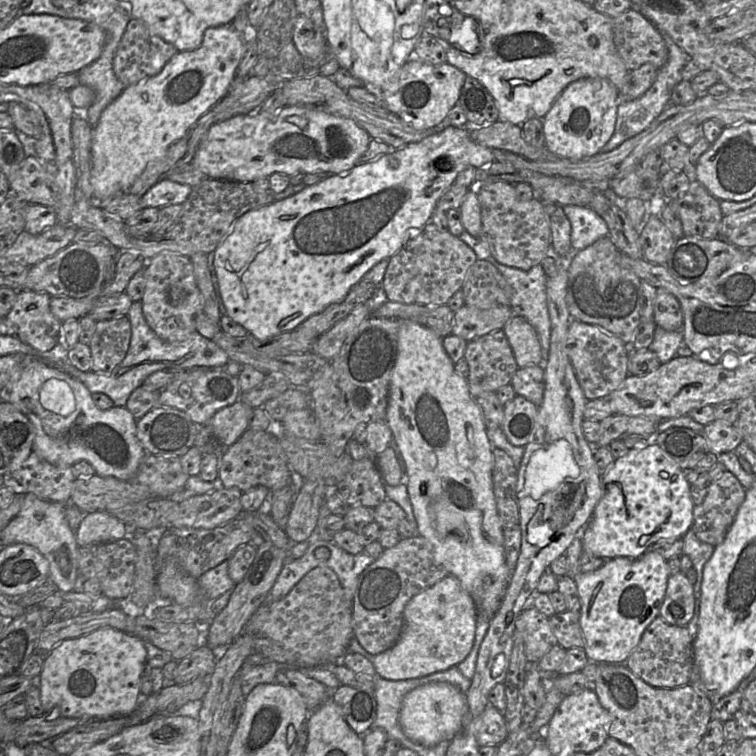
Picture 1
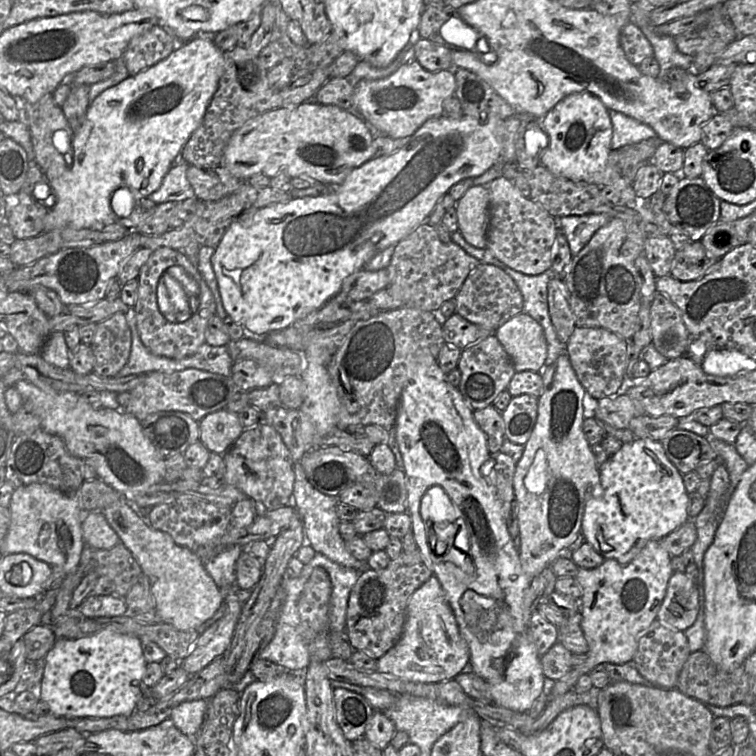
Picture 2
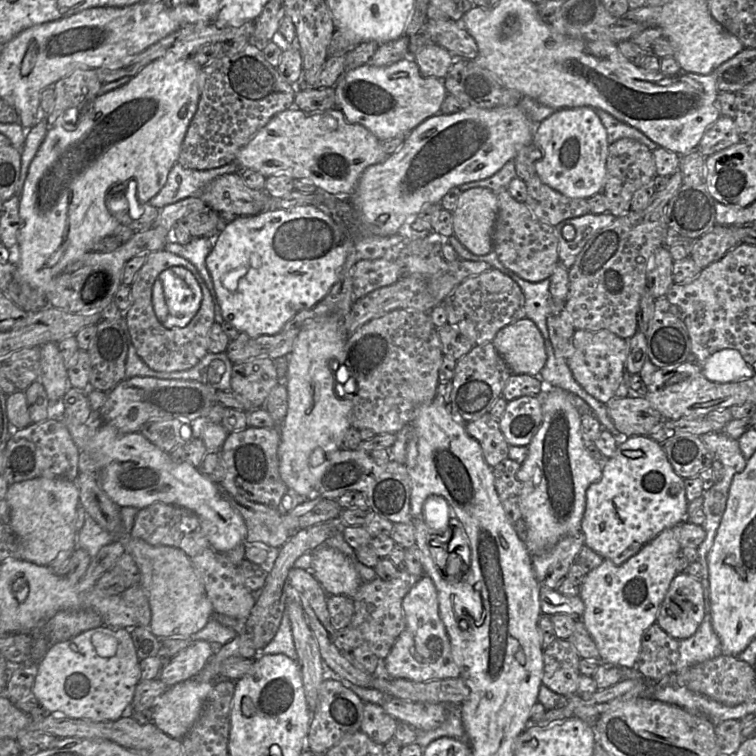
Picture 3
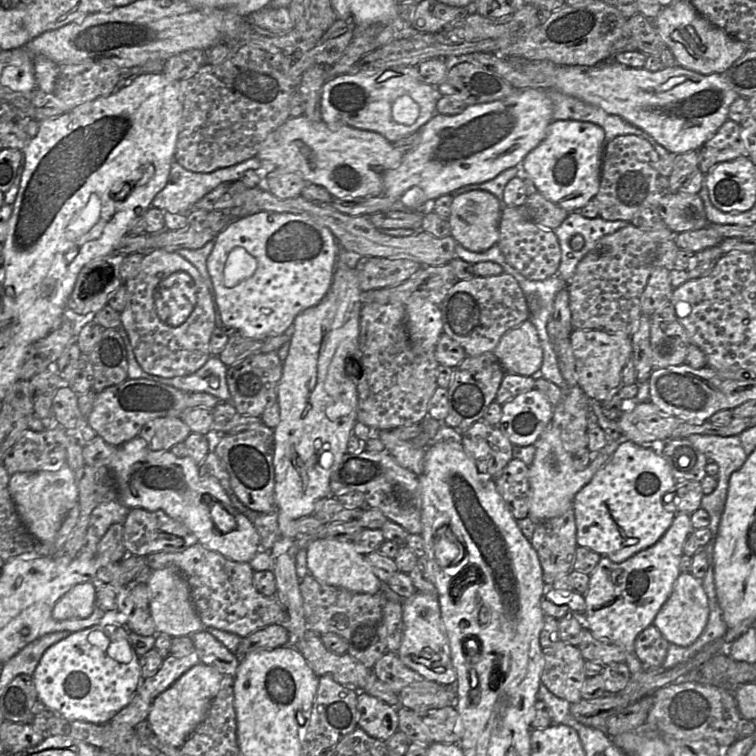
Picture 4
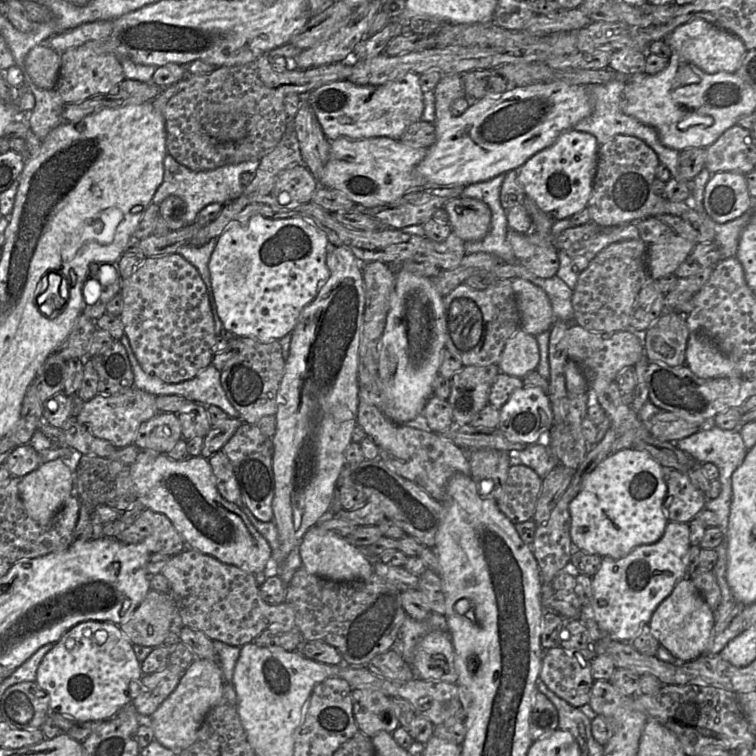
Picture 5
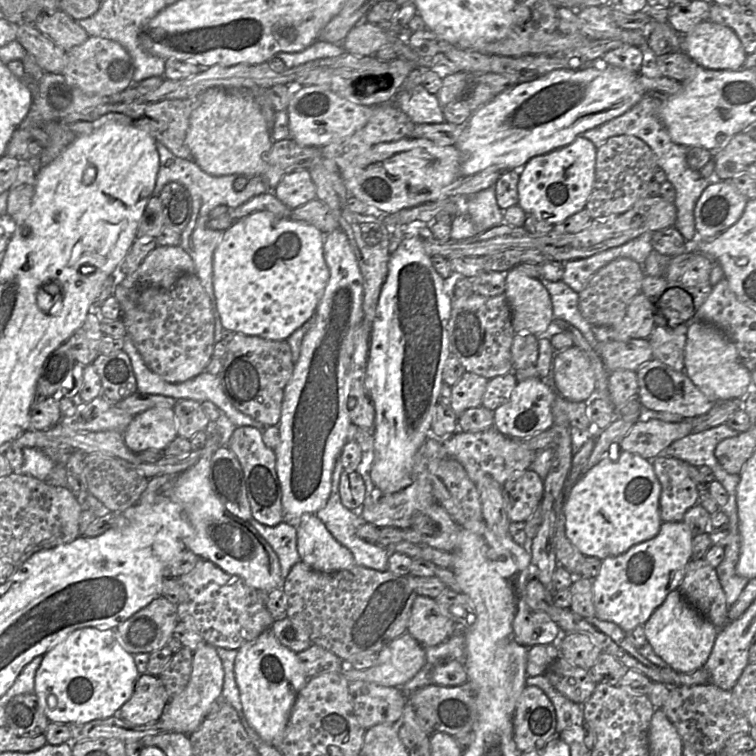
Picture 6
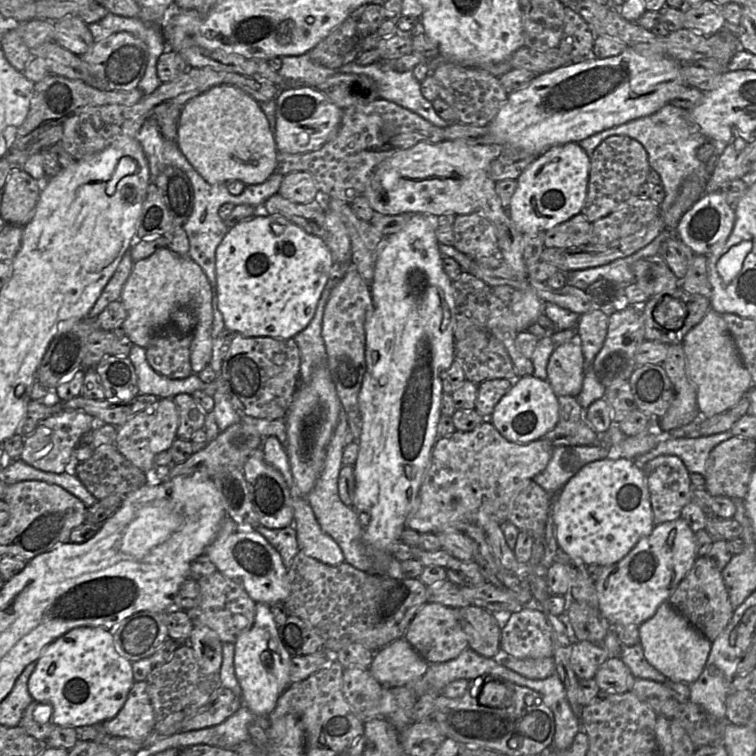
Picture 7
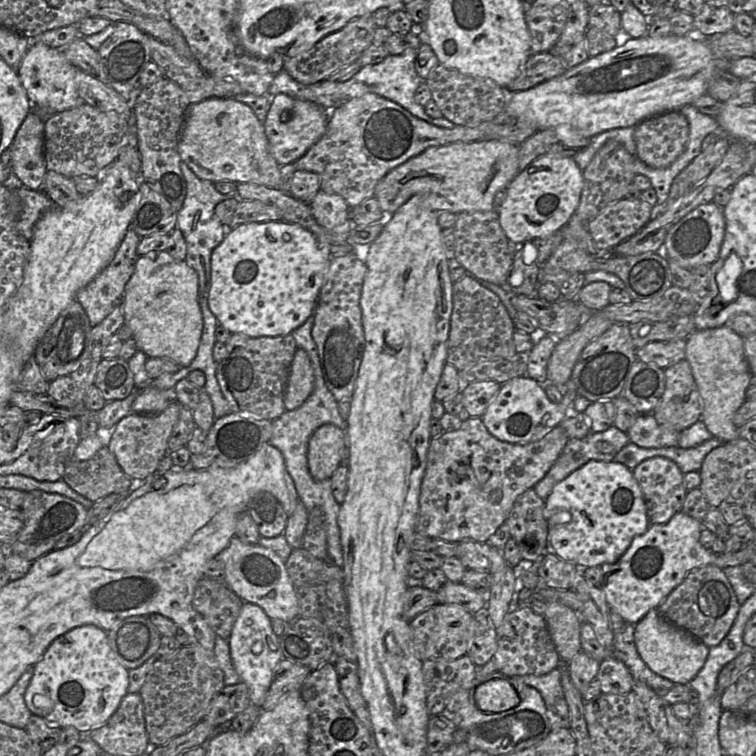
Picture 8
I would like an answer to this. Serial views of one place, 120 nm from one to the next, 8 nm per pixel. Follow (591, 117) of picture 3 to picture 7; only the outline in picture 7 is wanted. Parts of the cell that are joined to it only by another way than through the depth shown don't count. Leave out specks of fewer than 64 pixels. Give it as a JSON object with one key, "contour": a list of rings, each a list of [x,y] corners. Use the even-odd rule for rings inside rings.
{"contour":[[[579,143],[553,146],[537,156],[517,178],[517,186],[507,207],[508,216],[522,234],[547,231],[579,214],[584,206],[589,181],[590,157]]]}

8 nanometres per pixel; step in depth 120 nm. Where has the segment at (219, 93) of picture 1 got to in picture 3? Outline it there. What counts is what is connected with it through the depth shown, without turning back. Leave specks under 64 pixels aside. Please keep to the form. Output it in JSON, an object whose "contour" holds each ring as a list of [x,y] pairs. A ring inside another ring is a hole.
{"contour":[[[191,57],[184,58],[173,63],[165,61],[164,58],[158,59],[139,71],[127,84],[114,89],[105,94],[99,94],[82,110],[82,116],[78,116],[78,121],[70,125],[64,121],[63,115],[56,119],[46,133],[36,155],[32,159],[28,168],[27,178],[24,182],[20,196],[19,216],[21,228],[18,234],[17,244],[10,248],[9,262],[16,266],[20,278],[31,288],[39,291],[43,295],[49,291],[49,284],[60,273],[65,271],[71,264],[77,261],[85,253],[92,251],[93,246],[106,236],[113,235],[114,231],[120,226],[120,221],[116,218],[116,213],[112,214],[109,210],[109,201],[116,200],[121,195],[125,198],[125,190],[130,181],[136,182],[136,197],[140,204],[148,203],[166,184],[168,175],[173,166],[178,162],[181,146],[185,138],[188,126],[195,115],[200,98],[200,88],[198,78],[201,69]]]}

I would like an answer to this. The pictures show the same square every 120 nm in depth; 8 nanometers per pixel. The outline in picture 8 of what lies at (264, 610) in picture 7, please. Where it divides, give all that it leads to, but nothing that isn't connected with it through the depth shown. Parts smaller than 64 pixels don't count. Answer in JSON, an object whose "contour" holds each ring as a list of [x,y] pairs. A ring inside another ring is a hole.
{"contour":[[[244,602],[228,641],[233,666],[241,682],[249,688],[251,704],[261,708],[271,686],[275,669],[283,659],[280,639],[273,632],[271,619],[259,606]],[[256,641],[263,642],[260,653],[255,653],[252,649]]]}

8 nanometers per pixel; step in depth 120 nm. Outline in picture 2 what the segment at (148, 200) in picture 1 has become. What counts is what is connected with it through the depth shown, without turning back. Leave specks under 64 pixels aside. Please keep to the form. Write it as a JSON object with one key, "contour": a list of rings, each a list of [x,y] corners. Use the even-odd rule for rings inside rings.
{"contour":[[[176,160],[164,176],[161,186],[148,198],[158,205],[166,202],[182,202],[195,197],[194,190],[186,177],[188,166],[188,163]]]}

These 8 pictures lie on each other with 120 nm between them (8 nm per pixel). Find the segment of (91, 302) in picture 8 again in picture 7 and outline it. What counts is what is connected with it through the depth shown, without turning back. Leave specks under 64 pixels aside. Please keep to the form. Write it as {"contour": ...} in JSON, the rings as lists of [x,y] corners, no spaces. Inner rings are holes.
{"contour":[[[131,249],[127,250],[124,254],[113,276],[89,311],[87,318],[96,319],[109,303],[120,299],[123,286],[128,279],[134,264],[130,251]]]}

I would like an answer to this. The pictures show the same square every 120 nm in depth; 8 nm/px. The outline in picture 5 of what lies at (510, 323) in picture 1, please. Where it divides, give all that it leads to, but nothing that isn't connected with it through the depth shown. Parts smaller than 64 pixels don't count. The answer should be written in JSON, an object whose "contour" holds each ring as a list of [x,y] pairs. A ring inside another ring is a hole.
{"contour":[[[519,329],[507,340],[497,365],[500,372],[523,378],[537,368],[539,357],[536,337]]]}

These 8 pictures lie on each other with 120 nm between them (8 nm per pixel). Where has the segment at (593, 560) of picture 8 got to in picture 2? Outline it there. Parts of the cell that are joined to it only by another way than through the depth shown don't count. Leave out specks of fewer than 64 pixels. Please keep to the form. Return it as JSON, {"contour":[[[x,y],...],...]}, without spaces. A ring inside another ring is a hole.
{"contour":[[[635,438],[631,442],[622,444],[622,447],[619,449],[619,451],[610,456],[607,462],[600,469],[600,482],[598,485],[598,492],[590,496],[590,498],[586,502],[581,533],[584,537],[585,542],[589,543],[594,548],[594,550],[599,553],[605,560],[615,559],[621,565],[626,565],[640,552],[640,550],[647,544],[647,542],[655,539],[662,540],[669,533],[676,530],[678,527],[687,522],[689,520],[688,504],[689,494],[684,487],[683,474],[681,474],[679,470],[667,458],[661,442],[651,440],[649,438]]]}

